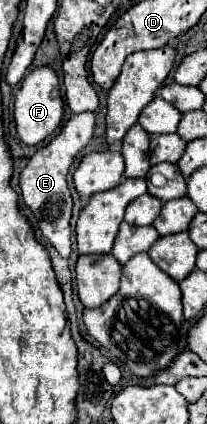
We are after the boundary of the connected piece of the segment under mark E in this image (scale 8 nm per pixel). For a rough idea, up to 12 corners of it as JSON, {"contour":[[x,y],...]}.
{"contour":[[93,113],[73,115],[21,171],[43,237],[71,253],[67,173],[91,141]]}

